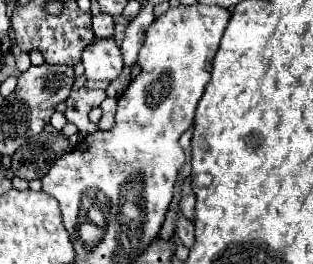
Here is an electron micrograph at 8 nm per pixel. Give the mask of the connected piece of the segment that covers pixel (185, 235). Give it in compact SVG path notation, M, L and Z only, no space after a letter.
M181 213L177 217L177 229L175 229L175 233L183 241L183 245L187 245L187 247L193 245L193 223L185 215L181 215Z

